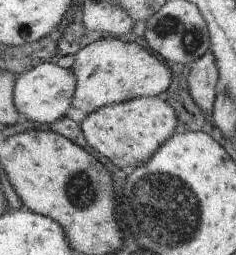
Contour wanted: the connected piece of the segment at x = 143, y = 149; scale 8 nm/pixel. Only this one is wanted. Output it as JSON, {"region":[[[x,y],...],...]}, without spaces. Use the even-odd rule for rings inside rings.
{"region":[[[164,96],[141,97],[119,104],[95,109],[82,121],[81,128],[87,144],[107,158],[117,168],[137,169],[143,166],[159,147],[178,131],[177,114]]]}

